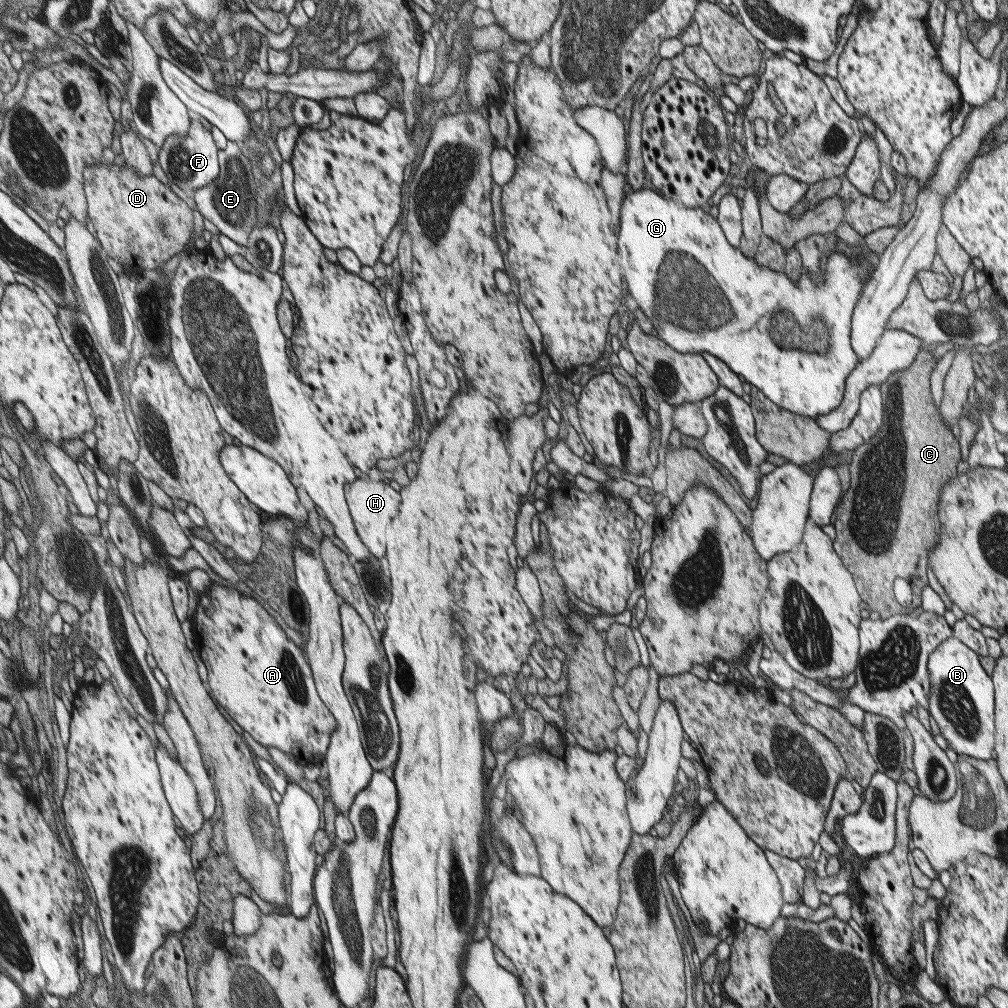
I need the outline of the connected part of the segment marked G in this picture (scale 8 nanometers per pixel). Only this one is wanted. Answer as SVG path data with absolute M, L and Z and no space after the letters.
M637 190L624 195L620 206L619 217L619 266L623 268L623 278L627 282L629 294L635 298L639 308L645 312L645 316L651 320L656 336L664 340L673 350L680 353L699 353L700 355L711 353L721 359L737 376L741 376L755 388L758 388L773 404L793 412L795 414L815 418L827 414L840 406L842 402L845 382L848 375L859 362L857 353L851 344L851 323L853 309L857 306L864 276L868 273L868 264L865 259L861 263L849 261L845 255L835 252L827 252L826 258L820 263L822 276L817 281L802 268L802 273L797 285L787 279L782 272L773 272L766 266L758 266L753 259L739 252L729 245L722 234L719 222L715 216L705 213L700 208L687 208L678 199L661 198L661 194L655 194L651 190Z

